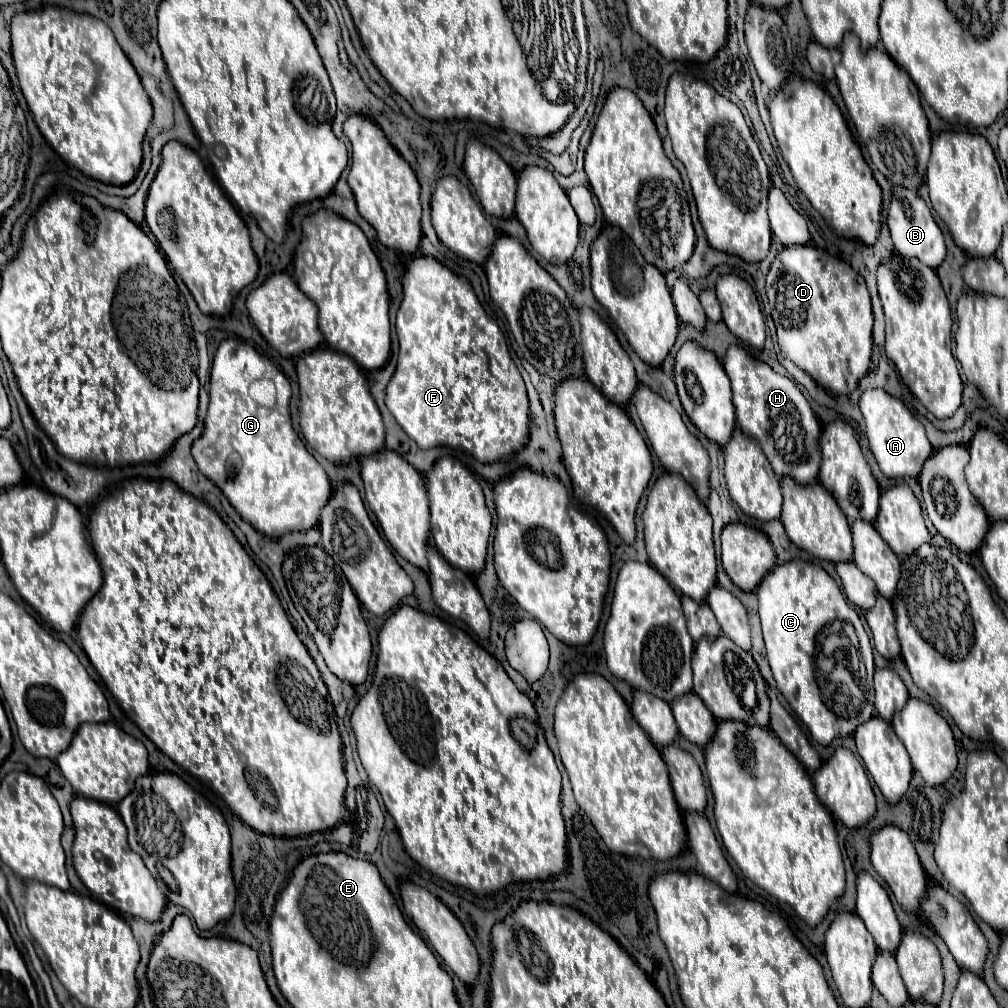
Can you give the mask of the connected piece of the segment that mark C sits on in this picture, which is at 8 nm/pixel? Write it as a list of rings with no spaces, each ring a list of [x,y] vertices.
[[[802,559],[788,561],[784,565],[774,567],[766,579],[758,585],[756,591],[760,599],[760,623],[762,623],[762,635],[766,643],[766,659],[772,669],[774,681],[778,691],[786,697],[792,711],[798,715],[798,719],[806,725],[810,737],[820,745],[830,745],[832,739],[840,735],[836,727],[836,715],[832,715],[830,709],[820,699],[820,689],[816,685],[814,677],[814,647],[816,647],[816,635],[818,631],[838,619],[838,621],[850,621],[858,635],[858,651],[862,653],[862,659],[866,663],[868,681],[874,673],[874,659],[872,659],[872,645],[864,631],[864,625],[858,617],[858,613],[848,605],[846,597],[842,595],[836,581],[818,565]]]

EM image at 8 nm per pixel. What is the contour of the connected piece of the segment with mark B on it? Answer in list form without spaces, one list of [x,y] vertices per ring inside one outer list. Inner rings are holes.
[[[894,187],[894,197],[890,203],[890,211],[888,211],[888,227],[890,227],[892,241],[894,241],[898,255],[916,257],[932,269],[936,269],[944,261],[944,257],[946,257],[944,235],[942,235],[938,223],[934,221],[926,201],[920,195],[912,193],[904,187]]]

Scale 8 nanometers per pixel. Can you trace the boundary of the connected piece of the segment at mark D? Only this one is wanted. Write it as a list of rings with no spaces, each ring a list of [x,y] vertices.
[[[794,245],[782,249],[768,275],[766,293],[772,309],[772,319],[776,325],[778,345],[782,355],[794,361],[804,373],[808,373],[820,387],[824,387],[832,397],[850,395],[858,381],[866,375],[872,355],[872,305],[866,289],[866,281],[848,263],[828,255],[826,251],[812,245]]]

